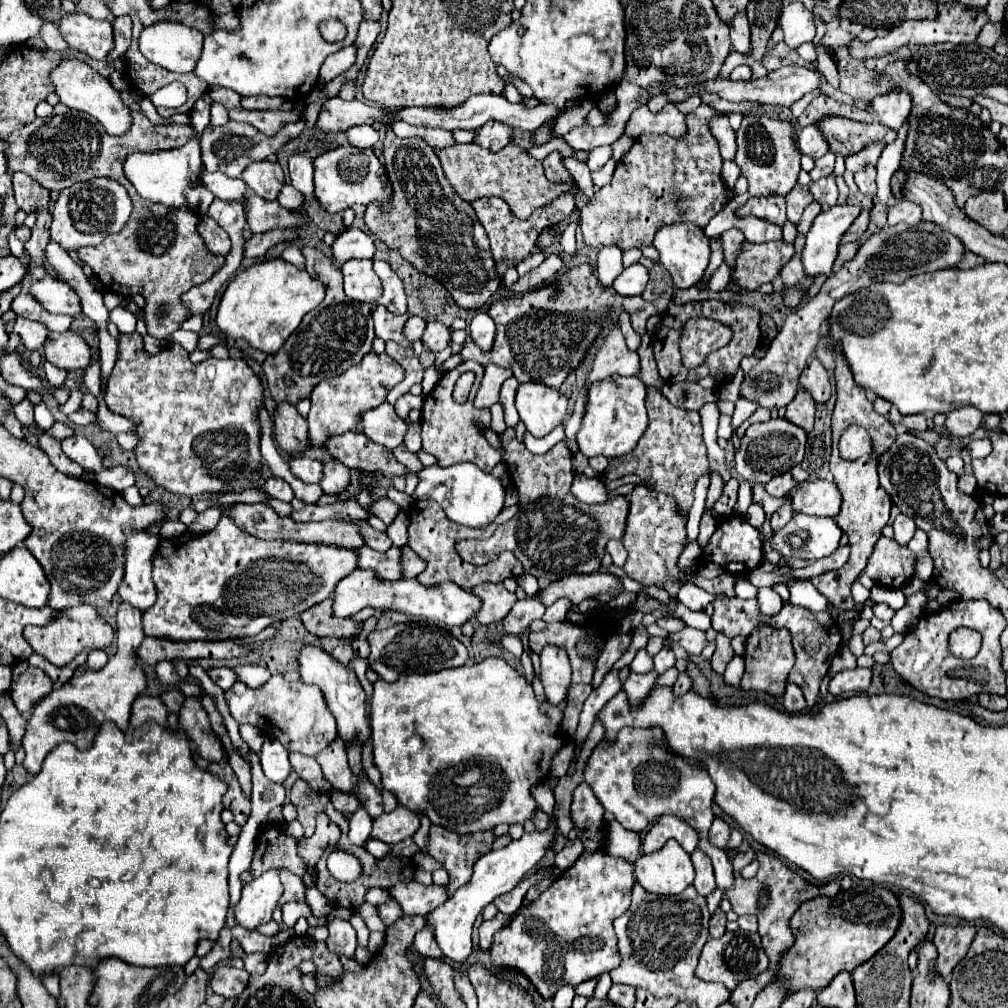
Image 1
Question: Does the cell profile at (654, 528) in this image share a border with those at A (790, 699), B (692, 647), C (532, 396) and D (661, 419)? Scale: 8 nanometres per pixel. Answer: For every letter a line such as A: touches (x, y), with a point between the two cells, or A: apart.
A: apart
B: apart
C: apart
D: touches (671, 496)

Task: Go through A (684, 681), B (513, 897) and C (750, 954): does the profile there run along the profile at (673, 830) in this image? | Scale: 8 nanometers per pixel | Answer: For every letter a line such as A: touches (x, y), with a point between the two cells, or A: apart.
A: apart
B: apart
C: apart

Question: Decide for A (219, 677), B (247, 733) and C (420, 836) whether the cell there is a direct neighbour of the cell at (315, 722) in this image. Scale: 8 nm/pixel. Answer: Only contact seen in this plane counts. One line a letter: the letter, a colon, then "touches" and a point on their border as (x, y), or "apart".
A: touches (230, 686)
B: touches (256, 727)
C: apart

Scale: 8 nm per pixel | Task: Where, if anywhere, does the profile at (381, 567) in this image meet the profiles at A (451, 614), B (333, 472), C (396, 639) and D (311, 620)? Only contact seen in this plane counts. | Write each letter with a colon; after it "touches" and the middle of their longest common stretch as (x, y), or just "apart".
A: touches (379, 575)
B: apart
C: apart
D: apart

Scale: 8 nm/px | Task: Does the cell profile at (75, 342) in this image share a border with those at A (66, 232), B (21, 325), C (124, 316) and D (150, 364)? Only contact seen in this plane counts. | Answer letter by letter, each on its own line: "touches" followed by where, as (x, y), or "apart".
A: apart
B: touches (44, 341)
C: apart
D: apart

